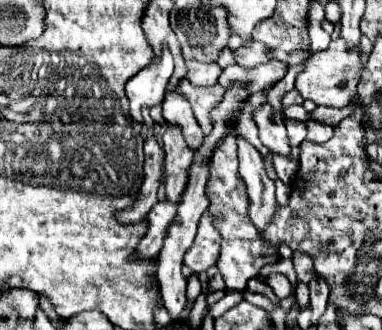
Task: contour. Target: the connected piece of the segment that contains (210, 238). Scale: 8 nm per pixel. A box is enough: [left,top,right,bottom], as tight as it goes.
[184,212,222,274]

